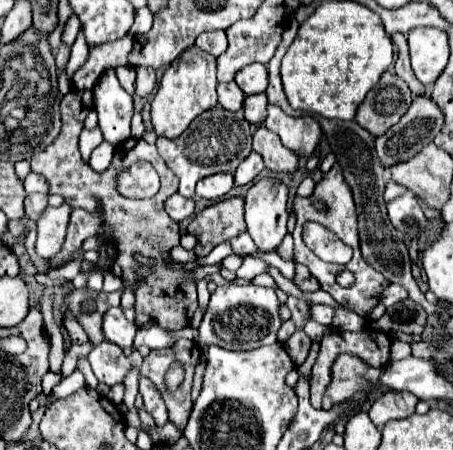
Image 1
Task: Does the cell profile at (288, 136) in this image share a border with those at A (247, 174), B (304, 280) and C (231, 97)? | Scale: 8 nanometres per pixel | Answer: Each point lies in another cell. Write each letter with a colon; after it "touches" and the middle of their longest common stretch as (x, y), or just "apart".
A: apart
B: apart
C: apart

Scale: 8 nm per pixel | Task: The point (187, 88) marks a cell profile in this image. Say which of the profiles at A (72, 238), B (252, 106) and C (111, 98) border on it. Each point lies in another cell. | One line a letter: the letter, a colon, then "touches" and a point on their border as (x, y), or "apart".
A: apart
B: apart
C: apart

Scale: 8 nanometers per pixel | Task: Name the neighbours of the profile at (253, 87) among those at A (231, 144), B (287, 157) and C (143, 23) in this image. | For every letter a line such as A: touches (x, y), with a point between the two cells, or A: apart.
A: apart
B: apart
C: apart

